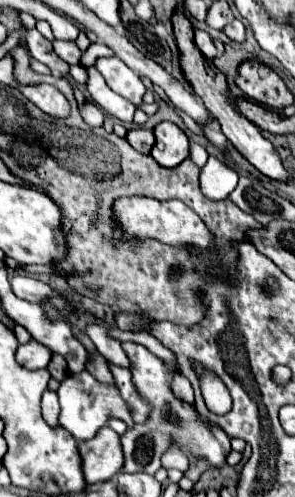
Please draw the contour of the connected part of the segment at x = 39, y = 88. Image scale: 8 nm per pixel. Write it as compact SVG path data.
M20 85L20 93L32 101L38 109L48 113L50 117L62 119L70 115L70 103L66 97L52 85L34 85L34 87L24 87Z

